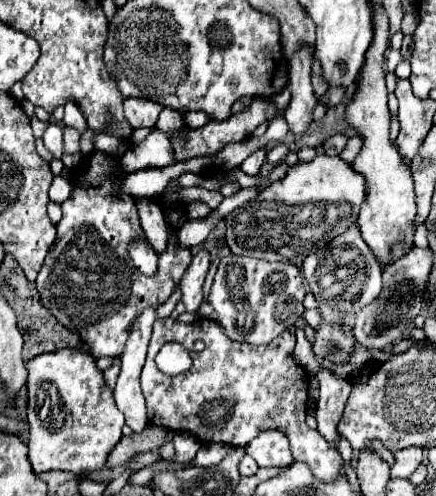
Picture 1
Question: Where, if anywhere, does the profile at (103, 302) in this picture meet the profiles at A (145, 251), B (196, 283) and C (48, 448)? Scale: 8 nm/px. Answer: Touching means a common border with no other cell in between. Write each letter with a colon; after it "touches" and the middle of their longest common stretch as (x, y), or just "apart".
A: touches (135, 265)
B: touches (186, 270)
C: touches (90, 352)

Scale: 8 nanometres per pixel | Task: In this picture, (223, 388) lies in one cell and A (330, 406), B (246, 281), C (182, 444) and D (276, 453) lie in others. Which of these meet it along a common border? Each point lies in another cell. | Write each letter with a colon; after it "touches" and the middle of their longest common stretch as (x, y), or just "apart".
A: touches (325, 439)
B: touches (246, 342)
C: touches (189, 434)
D: touches (278, 431)

